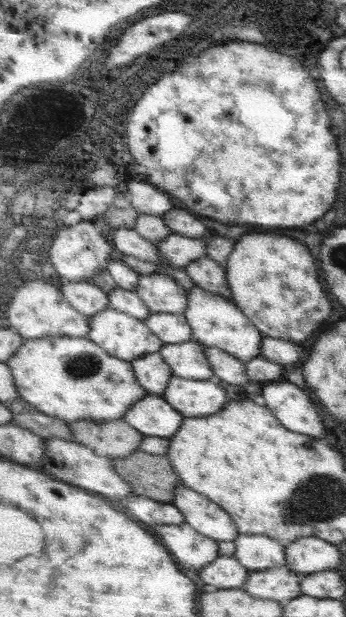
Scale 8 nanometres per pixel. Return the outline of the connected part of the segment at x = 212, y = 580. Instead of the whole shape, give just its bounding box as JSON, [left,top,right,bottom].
[198,555,248,589]

